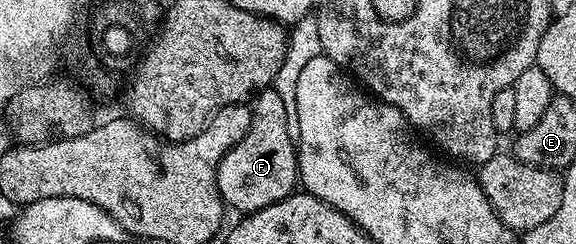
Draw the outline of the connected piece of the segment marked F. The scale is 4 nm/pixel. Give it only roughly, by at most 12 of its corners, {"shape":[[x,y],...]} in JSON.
{"shape":[[260,89],[219,160],[224,206],[256,213],[299,181],[284,102]]}

